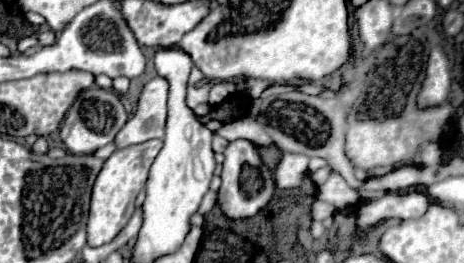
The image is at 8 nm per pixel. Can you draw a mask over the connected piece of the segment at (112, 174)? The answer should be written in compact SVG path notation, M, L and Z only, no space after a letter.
M151 139L141 145L119 149L105 161L95 181L93 195L91 195L91 213L87 221L87 245L89 247L101 247L101 245L111 243L121 233L121 229L129 223L131 215L135 213L135 199L145 189L151 163L155 161L155 155L159 155L161 147L163 147L161 139Z

